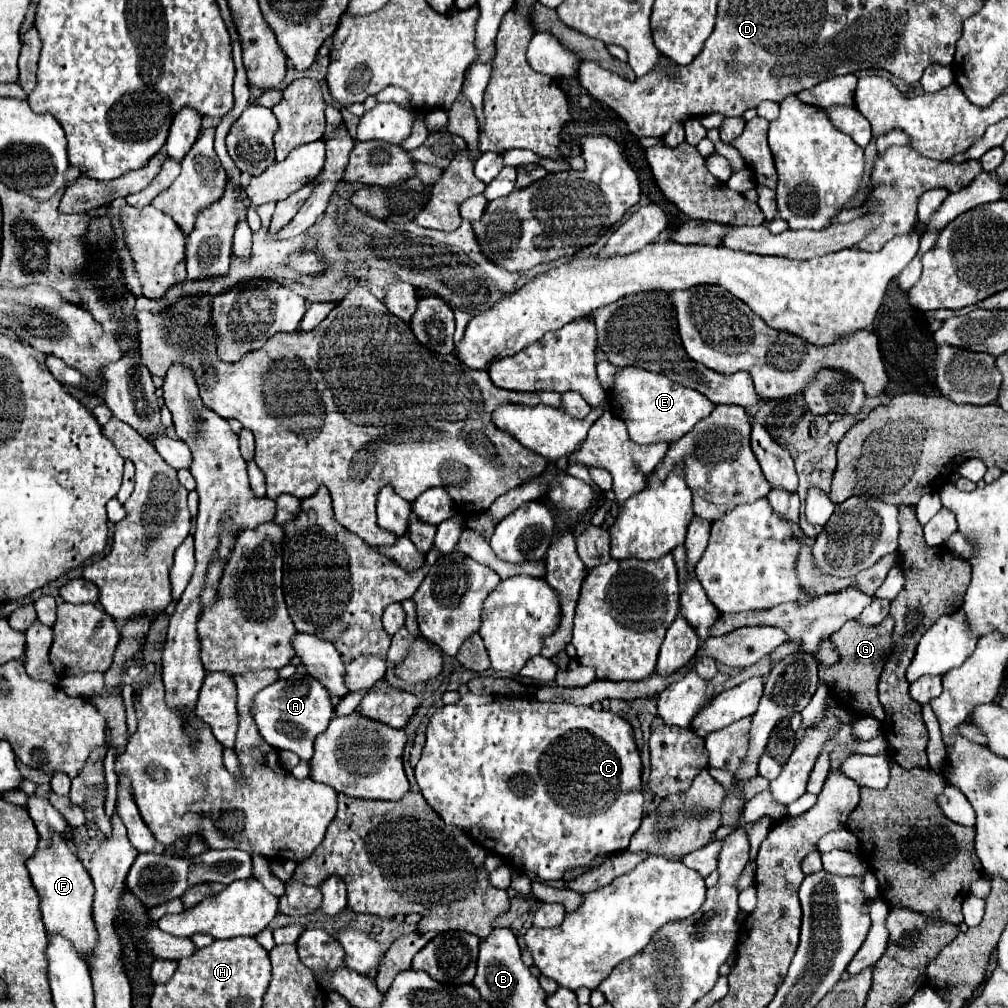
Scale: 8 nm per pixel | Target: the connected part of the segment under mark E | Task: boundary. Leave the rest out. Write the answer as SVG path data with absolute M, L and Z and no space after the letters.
M638 366L616 368L615 386L608 392L610 410L624 420L628 436L638 444L656 444L656 442L676 442L688 434L694 424L702 418L708 418L716 408L714 402L708 402L700 392L670 382L664 374L648 372Z

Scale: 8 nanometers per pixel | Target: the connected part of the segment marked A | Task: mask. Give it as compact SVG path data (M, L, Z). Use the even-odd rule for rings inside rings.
M294 674L292 678L278 680L276 684L270 684L258 692L252 714L262 738L270 746L278 750L290 750L300 756L300 764L292 772L296 772L296 778L306 778L310 772L308 762L314 754L314 738L328 728L328 722L334 716L334 704L328 690L308 674Z

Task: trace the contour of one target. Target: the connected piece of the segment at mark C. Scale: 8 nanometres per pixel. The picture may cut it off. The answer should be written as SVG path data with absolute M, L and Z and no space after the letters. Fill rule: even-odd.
M466 692L466 694L462 694L460 702L442 706L430 716L430 722L426 726L426 744L424 744L418 764L414 768L414 774L416 774L416 782L420 786L422 796L436 810L436 814L440 814L440 818L446 824L460 826L478 846L486 848L492 854L502 856L512 868L528 872L528 874L540 878L542 882L560 880L566 868L586 866L602 852L626 850L632 834L640 828L640 822L642 822L642 802L644 802L642 778L640 778L642 762L640 762L640 754L636 750L632 726L624 718L620 718L608 710L596 712L590 706L554 704L554 702L544 704L544 702L538 702L534 696L510 696L510 694L486 696L486 694Z

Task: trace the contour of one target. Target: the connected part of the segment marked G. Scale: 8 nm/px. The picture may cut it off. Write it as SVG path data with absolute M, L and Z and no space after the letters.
M890 616L884 618L884 622L878 626L860 626L856 620L848 620L838 632L834 632L830 636L832 644L840 652L840 662L836 662L832 666L824 666L822 662L818 662L820 682L826 684L832 694L840 694L840 696L832 696L832 698L840 708L848 710L848 714L852 718L872 716L878 722L882 722L886 718L882 704L878 702L876 686L878 686L878 678L880 678L882 666L886 662L886 656L892 650L892 638L890 638L892 628L894 628L894 620Z

